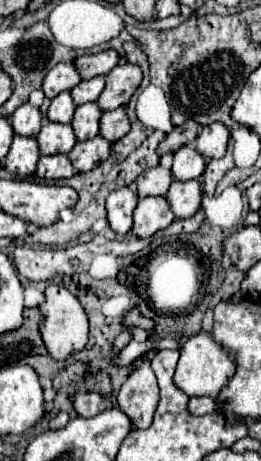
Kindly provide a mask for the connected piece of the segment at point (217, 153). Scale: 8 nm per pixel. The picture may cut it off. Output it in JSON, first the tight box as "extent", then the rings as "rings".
{"extent":[195,123,229,159],"rings":[[[211,123],[201,129],[195,139],[195,149],[211,159],[219,159],[225,155],[229,141],[229,129],[223,123]]]}

